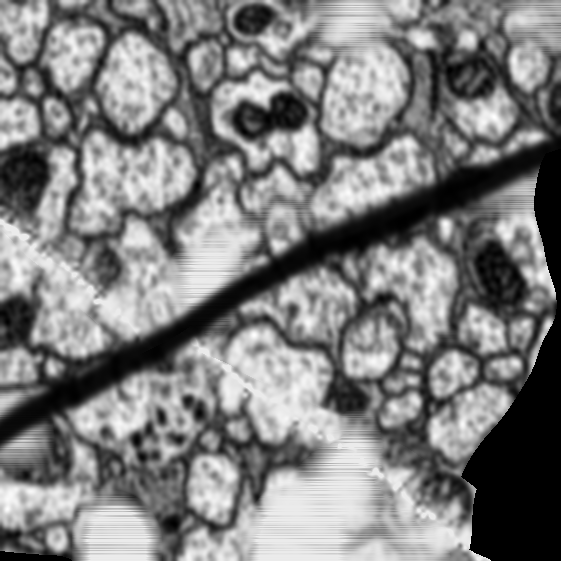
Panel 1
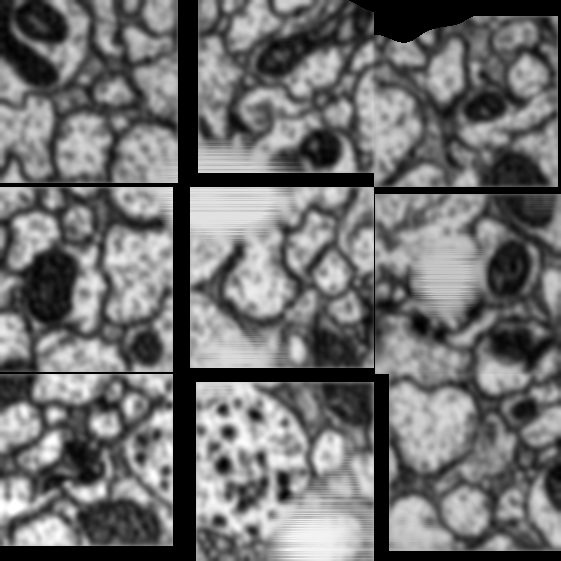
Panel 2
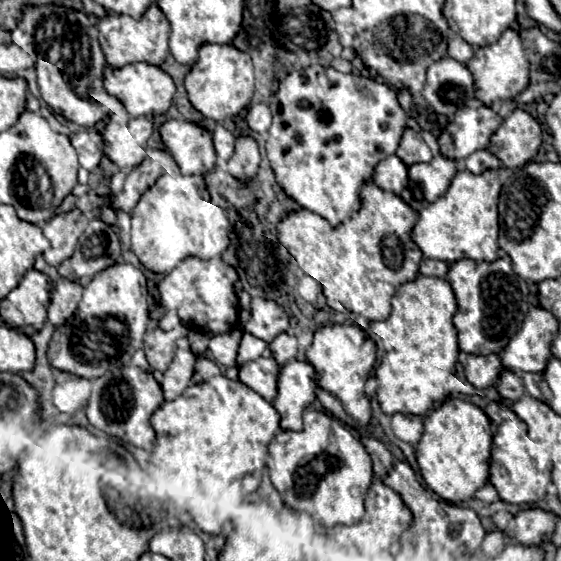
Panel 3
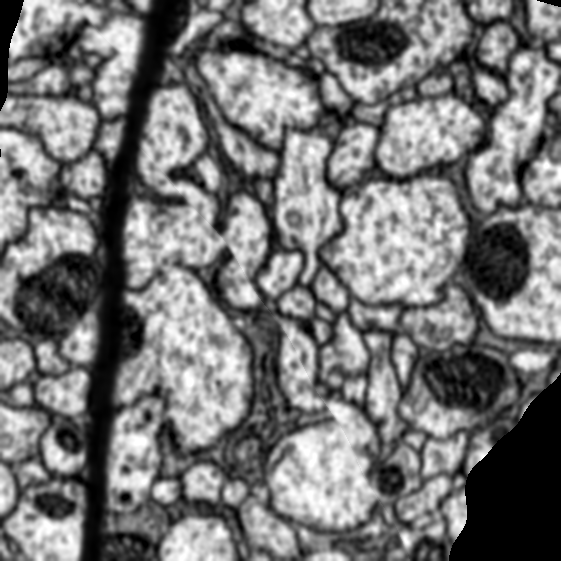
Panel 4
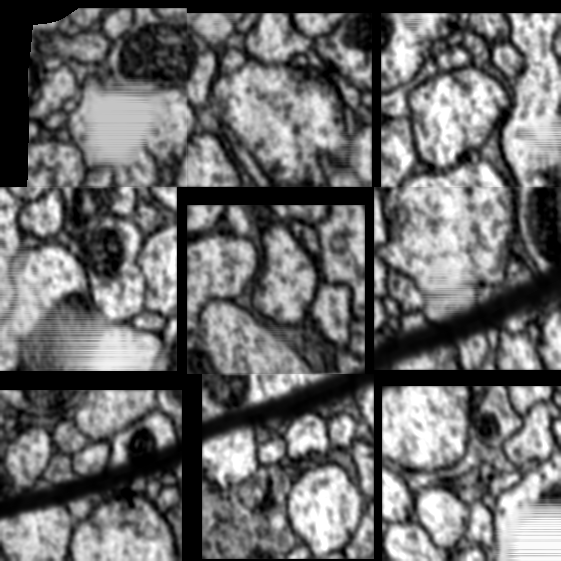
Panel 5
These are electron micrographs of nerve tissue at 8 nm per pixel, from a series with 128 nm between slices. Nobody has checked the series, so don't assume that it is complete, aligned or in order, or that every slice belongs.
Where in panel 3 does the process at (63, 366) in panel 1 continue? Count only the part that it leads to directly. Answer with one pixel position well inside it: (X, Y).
(480, 160)

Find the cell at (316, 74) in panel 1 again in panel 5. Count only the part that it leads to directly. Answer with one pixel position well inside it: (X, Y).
(386, 156)

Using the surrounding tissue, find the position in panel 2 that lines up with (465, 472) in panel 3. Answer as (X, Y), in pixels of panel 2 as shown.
(144, 153)

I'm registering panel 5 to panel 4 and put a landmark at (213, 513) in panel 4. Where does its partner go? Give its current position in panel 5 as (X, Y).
(326, 455)

